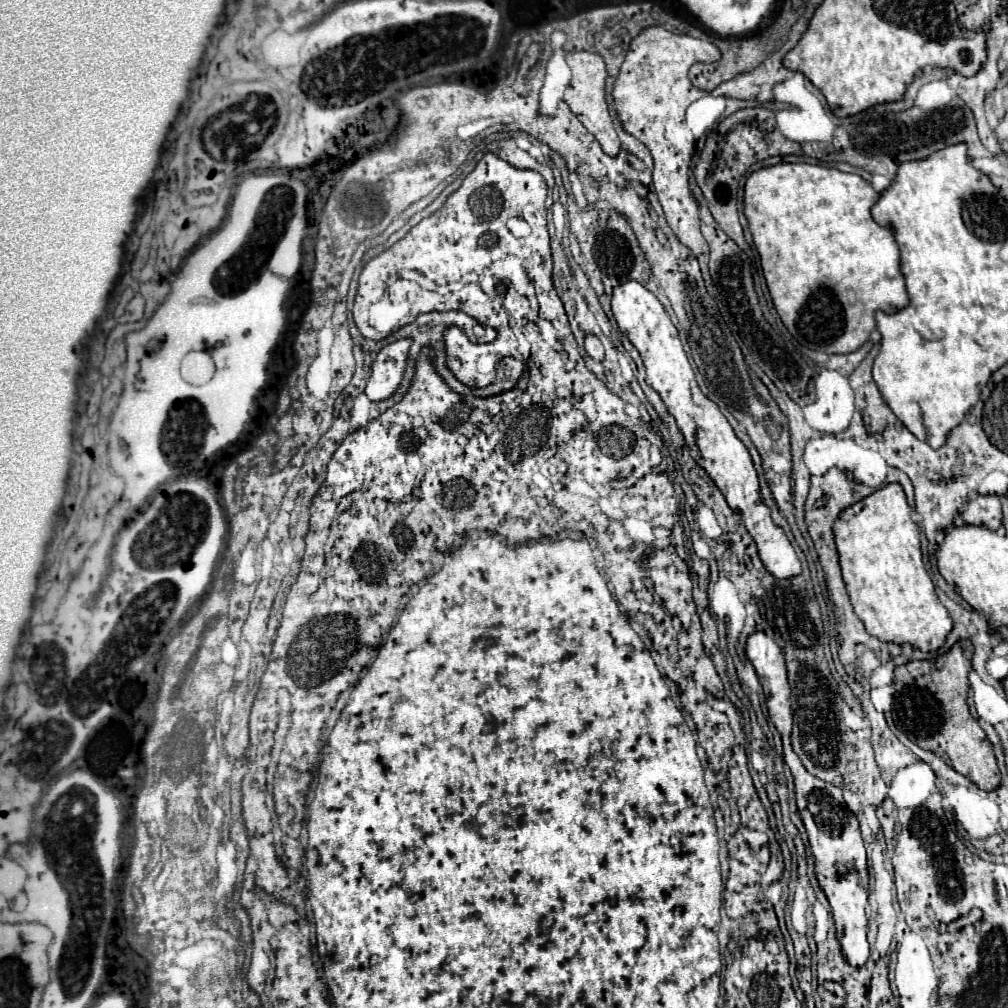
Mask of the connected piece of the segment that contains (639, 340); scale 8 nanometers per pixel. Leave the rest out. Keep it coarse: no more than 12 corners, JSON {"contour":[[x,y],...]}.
{"contour":[[630,280],[612,314],[776,578],[800,560],[760,498],[750,452],[698,388],[664,306]]}

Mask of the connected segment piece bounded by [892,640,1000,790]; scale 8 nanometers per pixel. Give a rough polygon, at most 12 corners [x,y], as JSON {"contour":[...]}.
{"contour":[[972,642],[894,670],[892,718],[978,788],[1000,784],[968,712]]}

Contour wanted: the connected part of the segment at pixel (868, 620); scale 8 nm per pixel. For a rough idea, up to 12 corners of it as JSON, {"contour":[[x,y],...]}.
{"contour":[[900,484],[834,524],[856,616],[936,652],[952,630]]}

